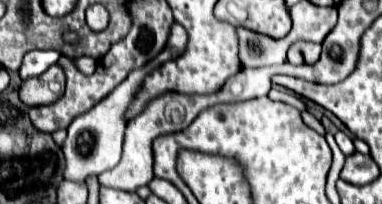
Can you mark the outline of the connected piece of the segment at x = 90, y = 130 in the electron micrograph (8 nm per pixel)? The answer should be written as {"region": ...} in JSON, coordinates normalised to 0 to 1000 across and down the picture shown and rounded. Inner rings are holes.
{"region":[[[453,113],[432,240],[401,299],[380,309],[369,338],[348,338],[338,358],[338,377],[327,377],[327,397],[317,397],[317,417],[306,417],[296,436],[296,456],[285,456],[243,534],[233,534],[228,554],[217,554],[217,564],[207,564],[207,574],[196,574],[186,593],[186,613],[175,623],[175,672],[170,672],[165,711],[160,711],[160,740],[170,760],[170,848],[165,848],[165,877],[223,907],[228,897],[228,868],[264,858],[270,838],[296,828],[312,799],[322,662],[327,662],[327,632],[332,632],[332,603],[327,603],[322,564],[332,544],[338,495],[348,495],[353,456],[364,446],[364,426],[374,407],[374,377],[390,368],[416,319],[427,319],[432,299],[469,279],[484,250],[484,221],[490,221],[490,162],[484,162],[484,142],[469,113]]]}

